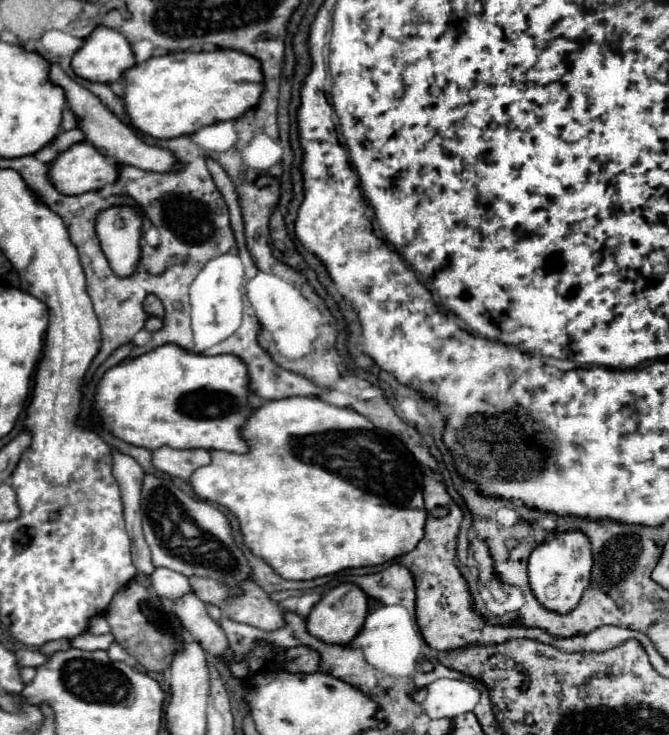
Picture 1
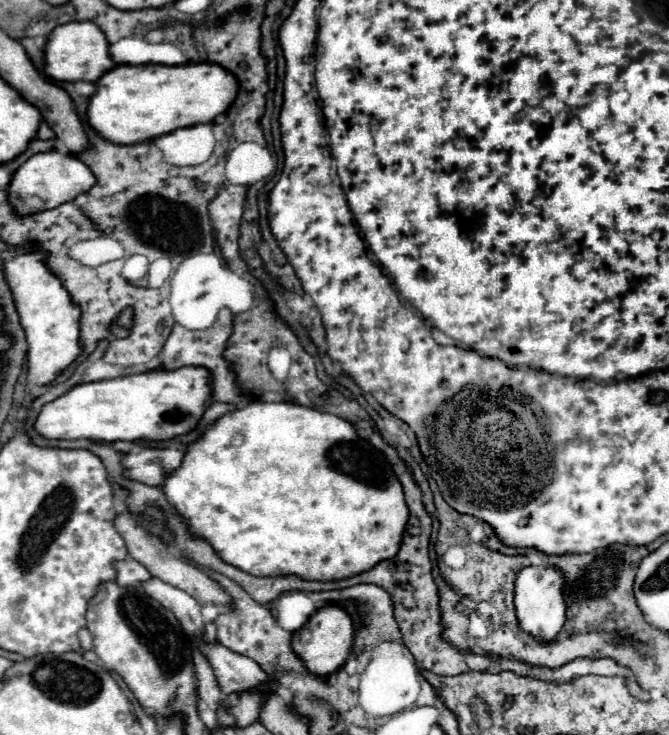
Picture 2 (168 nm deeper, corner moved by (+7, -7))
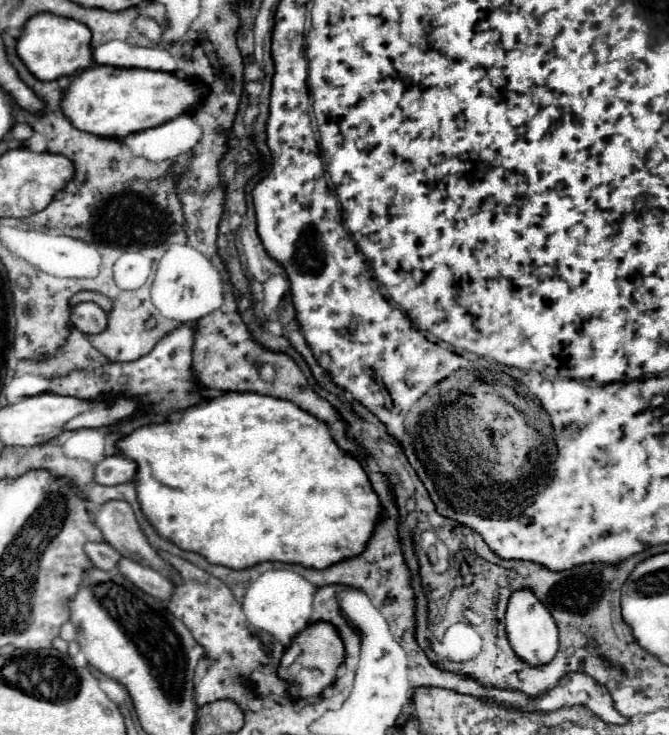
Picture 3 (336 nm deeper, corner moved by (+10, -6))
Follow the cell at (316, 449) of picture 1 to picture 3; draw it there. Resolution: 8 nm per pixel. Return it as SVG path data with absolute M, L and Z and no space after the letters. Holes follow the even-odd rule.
M229 391L223 393L215 399L205 399L193 407L183 409L183 415L179 421L165 421L165 423L155 423L155 425L145 425L131 435L119 439L115 443L119 455L125 455L127 459L133 459L137 463L137 479L133 479L133 485L137 487L137 501L141 505L141 511L145 519L153 525L153 529L167 541L175 543L183 551L193 551L209 559L209 563L225 565L231 569L245 569L253 567L263 561L281 561L281 563L299 563L303 567L313 567L313 569L325 569L333 563L339 563L341 559L349 559L353 555L359 555L367 541L369 535L373 535L373 527L381 515L381 503L369 483L367 473L355 461L351 455L343 453L331 433L329 427L321 421L317 421L313 415L307 411L301 411L295 403L277 399L277 397L267 397L267 395L257 395L257 393L239 393L239 391Z

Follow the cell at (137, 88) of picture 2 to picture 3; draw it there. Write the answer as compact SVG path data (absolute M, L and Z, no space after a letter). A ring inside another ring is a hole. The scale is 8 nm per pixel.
M93 65L69 81L69 87L61 99L61 111L73 123L73 127L81 131L97 137L123 139L125 135L157 127L187 113L203 99L205 93L207 87L177 79L173 73Z

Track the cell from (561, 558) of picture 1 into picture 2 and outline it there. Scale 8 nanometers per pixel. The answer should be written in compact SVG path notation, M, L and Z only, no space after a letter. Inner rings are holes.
M526 566L516 578L516 616L520 628L542 642L550 642L558 636L566 620L566 600L564 600L564 572L552 566Z

